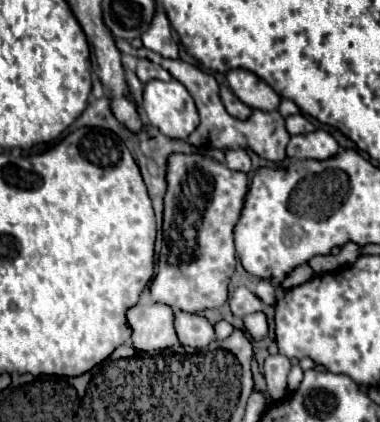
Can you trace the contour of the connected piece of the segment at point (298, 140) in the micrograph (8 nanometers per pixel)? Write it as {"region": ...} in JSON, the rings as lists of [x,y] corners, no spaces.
{"region":[[[313,130],[309,134],[291,136],[289,146],[287,146],[287,156],[297,158],[297,160],[305,160],[305,158],[325,160],[337,154],[337,150],[339,150],[339,144],[329,132]]]}

